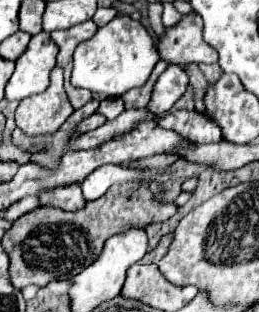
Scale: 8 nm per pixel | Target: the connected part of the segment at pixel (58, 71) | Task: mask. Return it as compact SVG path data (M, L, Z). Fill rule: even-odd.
M56 66L50 74L50 80L52 82L46 92L20 100L20 106L16 108L16 126L28 136L54 134L74 112L62 86L62 68Z

